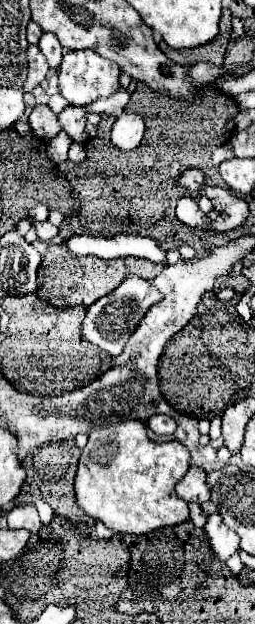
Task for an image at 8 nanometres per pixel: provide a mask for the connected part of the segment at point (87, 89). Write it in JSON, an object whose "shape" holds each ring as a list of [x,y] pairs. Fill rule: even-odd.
{"shape":[[[70,51],[64,55],[60,71],[58,71],[58,91],[72,105],[86,105],[98,97],[110,97],[118,93],[120,87],[120,67],[118,63],[100,57],[96,51]]]}

